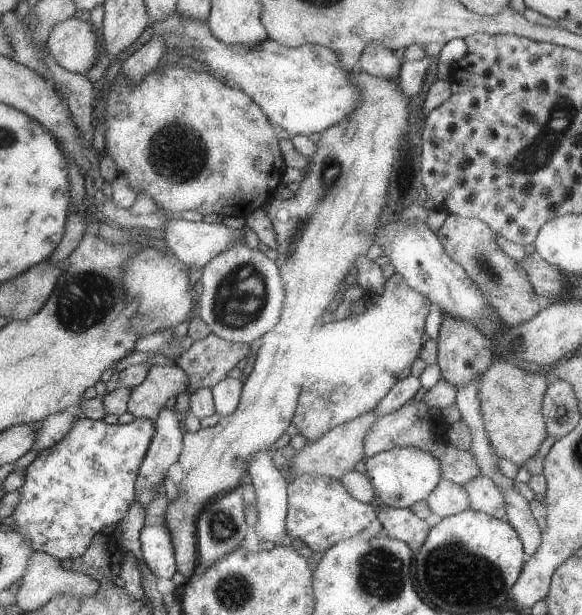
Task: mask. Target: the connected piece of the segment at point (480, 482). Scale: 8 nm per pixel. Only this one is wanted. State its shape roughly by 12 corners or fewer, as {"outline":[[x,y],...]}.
{"outline":[[481,476],[464,487],[471,509],[504,519],[505,496],[493,480]]}

